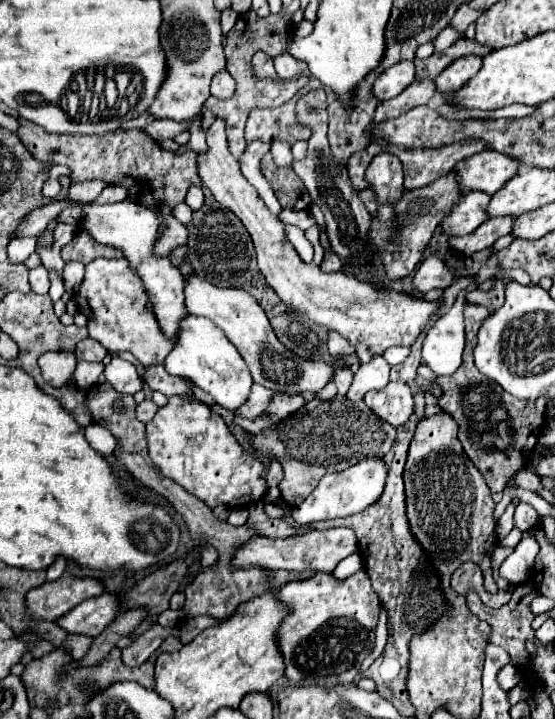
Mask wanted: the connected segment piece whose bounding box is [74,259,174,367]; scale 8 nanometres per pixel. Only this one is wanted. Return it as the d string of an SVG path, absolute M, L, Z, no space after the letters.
M94 259L88 263L84 281L78 295L74 295L74 301L78 303L78 311L82 307L82 313L88 317L90 337L100 341L112 355L130 351L142 365L148 367L164 363L166 355L174 347L174 343L162 335L154 313L148 311L148 295L144 285L140 277L132 273L126 259Z

